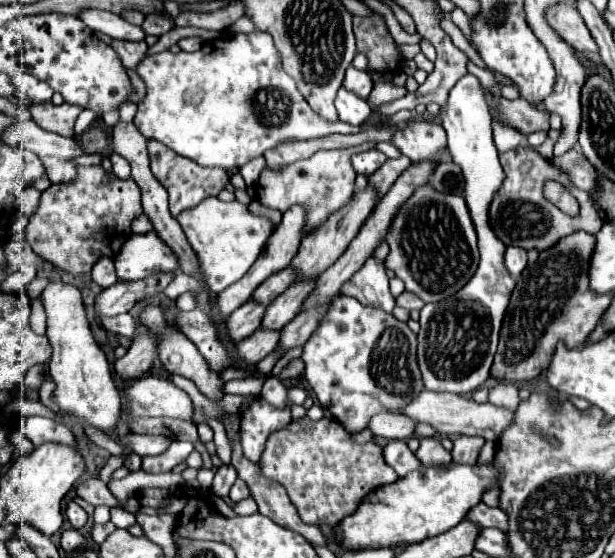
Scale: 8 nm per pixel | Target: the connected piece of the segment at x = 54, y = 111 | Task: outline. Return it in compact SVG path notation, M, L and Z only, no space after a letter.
M46 101L46 103L30 105L32 119L42 129L58 133L58 135L64 135L64 137L72 137L72 127L74 127L74 121L76 121L80 111L82 111L82 107L70 105L70 103L52 105L50 101Z

